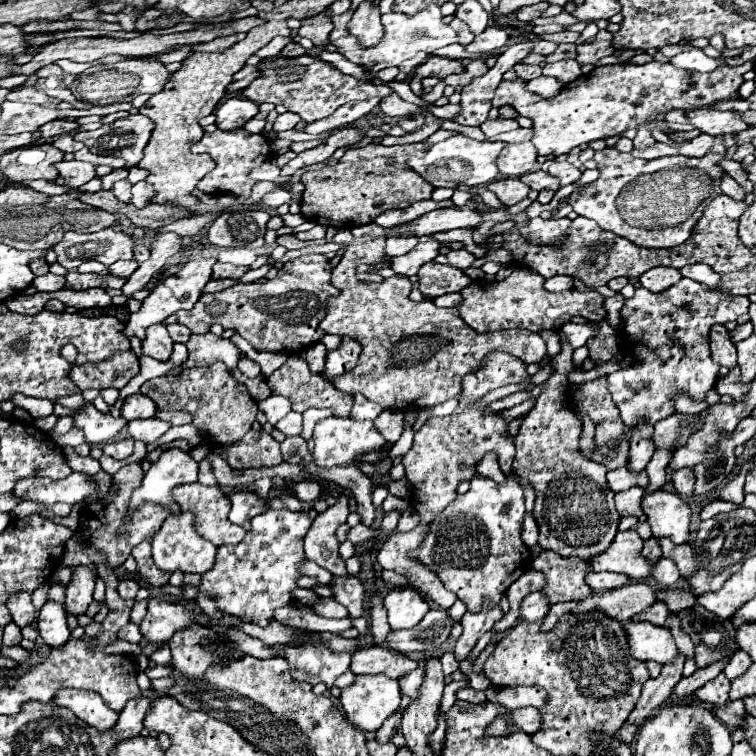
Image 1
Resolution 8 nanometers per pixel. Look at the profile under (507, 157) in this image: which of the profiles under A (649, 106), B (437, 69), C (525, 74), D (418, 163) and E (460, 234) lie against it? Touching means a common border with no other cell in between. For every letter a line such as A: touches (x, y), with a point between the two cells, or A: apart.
A: touches (535, 148)
B: apart
C: apart
D: touches (497, 157)
E: apart

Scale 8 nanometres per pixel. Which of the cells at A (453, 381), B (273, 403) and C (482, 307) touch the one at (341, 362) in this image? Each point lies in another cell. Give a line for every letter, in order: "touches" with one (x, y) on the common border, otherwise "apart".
A: touches (357, 357)
B: apart
C: apart

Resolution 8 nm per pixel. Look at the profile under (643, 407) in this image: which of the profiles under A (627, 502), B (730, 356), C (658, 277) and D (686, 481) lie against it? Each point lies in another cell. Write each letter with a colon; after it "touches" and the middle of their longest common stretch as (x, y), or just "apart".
A: apart
B: touches (710, 342)
C: touches (660, 290)
D: apart

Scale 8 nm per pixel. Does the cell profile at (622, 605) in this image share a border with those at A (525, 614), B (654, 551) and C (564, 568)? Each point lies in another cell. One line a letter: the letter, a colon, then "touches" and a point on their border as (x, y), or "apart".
A: touches (545, 615)
B: apart
C: touches (571, 599)

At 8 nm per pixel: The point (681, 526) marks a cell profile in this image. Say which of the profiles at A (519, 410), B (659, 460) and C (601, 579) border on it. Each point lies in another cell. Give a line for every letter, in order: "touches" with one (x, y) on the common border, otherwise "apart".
A: apart
B: touches (653, 491)
C: apart

